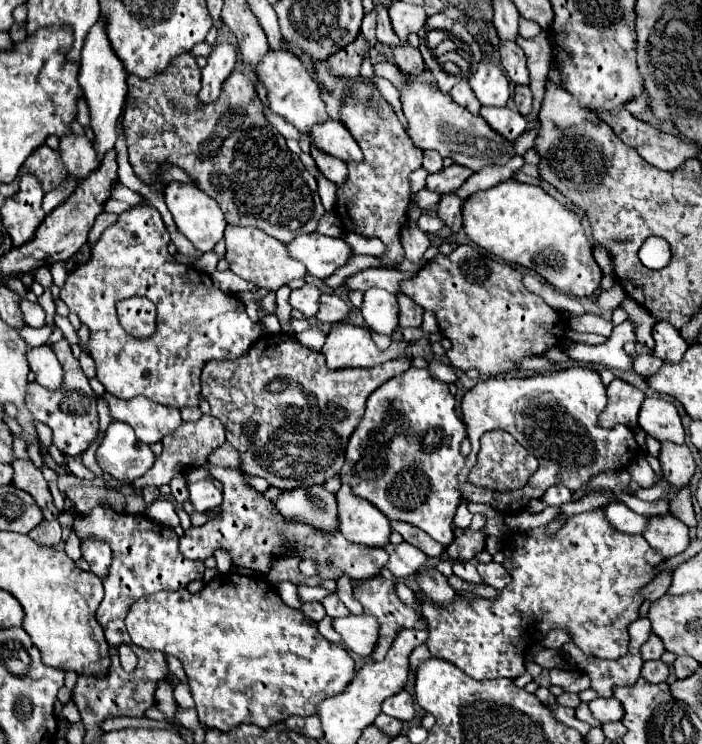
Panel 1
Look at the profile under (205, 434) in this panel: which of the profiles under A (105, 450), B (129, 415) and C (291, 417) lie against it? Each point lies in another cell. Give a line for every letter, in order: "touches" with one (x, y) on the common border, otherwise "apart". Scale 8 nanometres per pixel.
A: touches (145, 472)
B: touches (172, 431)
C: touches (222, 424)

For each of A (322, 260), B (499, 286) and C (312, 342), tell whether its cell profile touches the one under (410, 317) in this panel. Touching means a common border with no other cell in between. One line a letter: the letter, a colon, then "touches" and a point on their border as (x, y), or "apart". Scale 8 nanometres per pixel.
A: apart
B: touches (415, 301)
C: apart

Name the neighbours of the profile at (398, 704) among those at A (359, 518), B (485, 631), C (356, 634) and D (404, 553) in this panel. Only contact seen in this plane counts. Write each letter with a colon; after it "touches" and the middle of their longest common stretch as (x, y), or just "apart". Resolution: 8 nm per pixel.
A: apart
B: apart
C: apart
D: apart

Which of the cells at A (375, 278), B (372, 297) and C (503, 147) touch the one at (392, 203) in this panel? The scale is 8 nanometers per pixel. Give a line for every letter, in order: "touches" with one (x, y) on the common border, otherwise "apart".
A: touches (389, 268)
B: apart
C: touches (412, 142)

